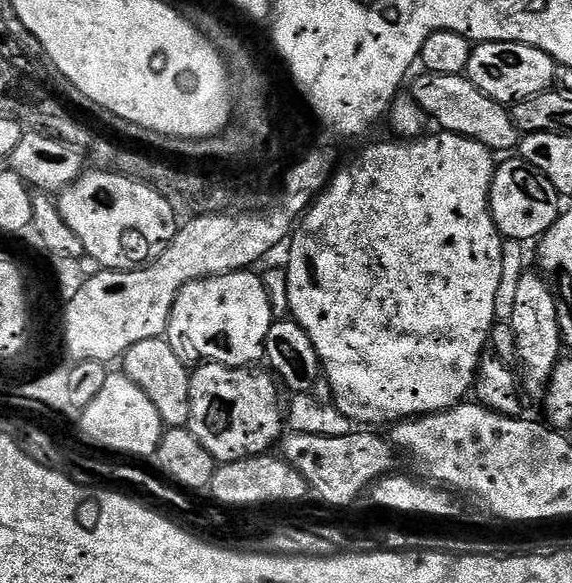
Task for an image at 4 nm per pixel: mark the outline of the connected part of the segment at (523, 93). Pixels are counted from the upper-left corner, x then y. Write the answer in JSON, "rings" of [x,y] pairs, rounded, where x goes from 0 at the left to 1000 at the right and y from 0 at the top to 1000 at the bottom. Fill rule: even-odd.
{"rings":[[[839,74],[823,86],[822,103],[815,113],[815,129],[853,166],[860,166],[871,177],[897,180],[909,170],[921,170],[932,163],[942,163],[963,154],[970,148],[969,99],[930,77],[914,74]]]}

